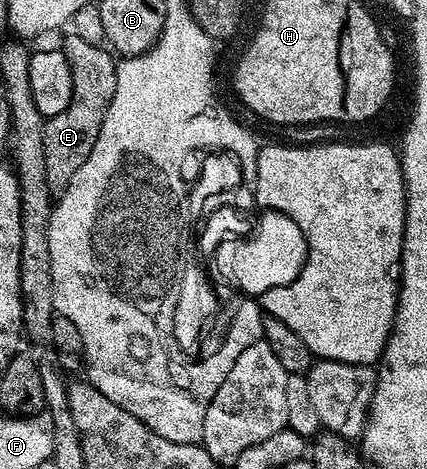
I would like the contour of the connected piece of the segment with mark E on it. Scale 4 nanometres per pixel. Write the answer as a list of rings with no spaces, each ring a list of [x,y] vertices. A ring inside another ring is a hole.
[[[71,34],[65,36],[62,51],[66,62],[70,62],[70,78],[74,82],[74,90],[70,98],[70,106],[66,106],[62,114],[54,114],[45,119],[42,134],[46,182],[52,194],[63,192],[70,178],[74,178],[74,170],[81,168],[82,162],[90,158],[90,150],[94,150],[94,142],[98,142],[98,134],[106,118],[106,110],[114,98],[116,89],[117,57],[107,47],[91,44]]]

